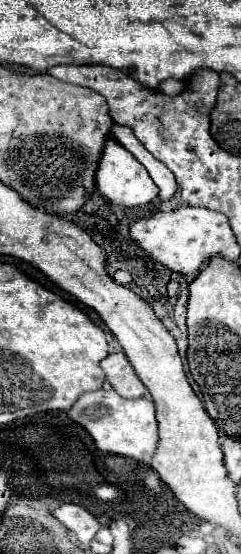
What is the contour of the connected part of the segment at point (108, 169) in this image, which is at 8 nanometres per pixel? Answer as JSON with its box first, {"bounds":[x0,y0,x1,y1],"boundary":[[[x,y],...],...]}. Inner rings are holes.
{"bounds":[95,138,159,208],"boundary":[[[113,138],[105,140],[105,148],[101,152],[101,160],[99,160],[97,176],[95,176],[95,186],[109,202],[119,204],[119,206],[127,206],[127,208],[149,204],[159,194],[157,186],[149,178],[147,170],[137,162],[137,158],[133,158],[133,154],[129,154],[129,150],[125,150]]]}

